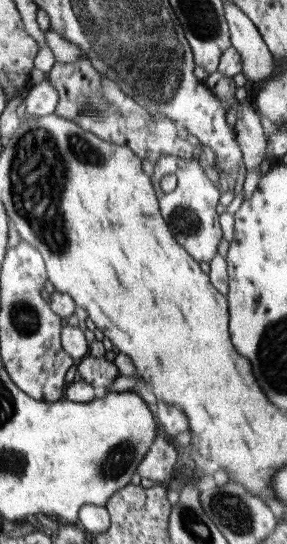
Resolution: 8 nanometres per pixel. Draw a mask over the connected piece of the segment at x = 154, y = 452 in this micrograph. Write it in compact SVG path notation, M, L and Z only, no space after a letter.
M161 433L156 435L156 438L152 441L150 449L146 451L146 455L142 458L136 472L142 478L160 482L171 478L176 462L176 449L168 443L168 437Z

